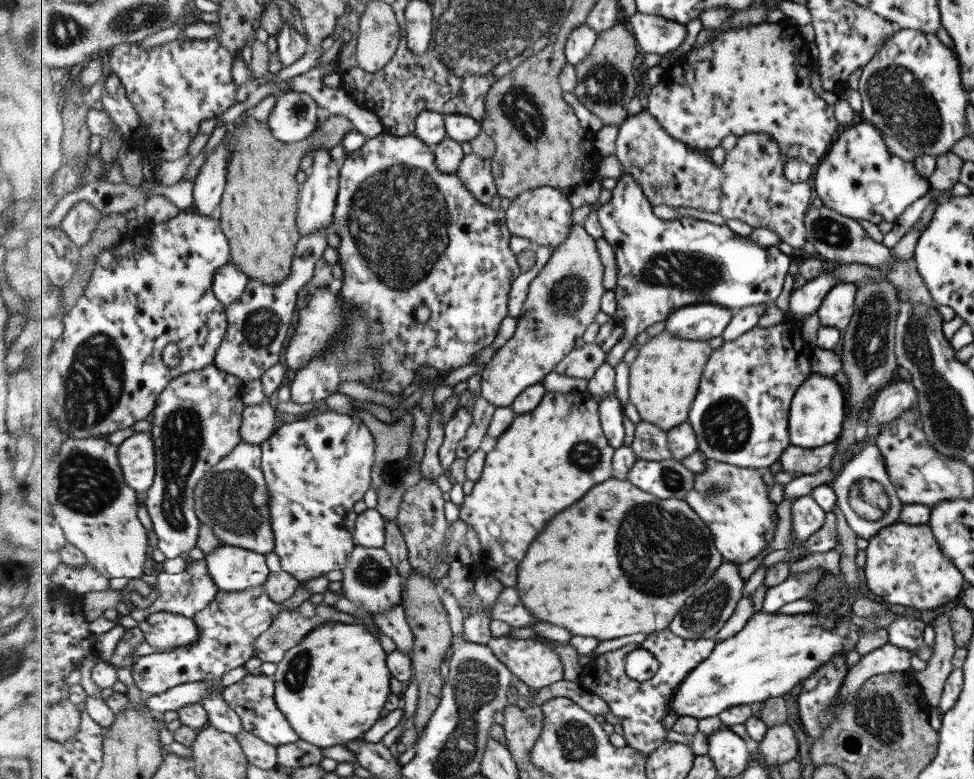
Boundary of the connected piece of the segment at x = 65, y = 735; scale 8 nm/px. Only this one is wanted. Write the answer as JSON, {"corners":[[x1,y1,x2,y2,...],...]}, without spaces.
{"corners":[[71,699,47,705,47,731,56,742,73,741,81,728,82,711]]}

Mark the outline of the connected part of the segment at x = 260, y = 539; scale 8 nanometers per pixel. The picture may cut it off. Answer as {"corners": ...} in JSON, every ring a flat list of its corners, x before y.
{"corners":[[243,441,233,453,199,482,196,491,198,518,213,530,219,541,231,546,269,554,275,550,270,492,262,470,262,445]]}

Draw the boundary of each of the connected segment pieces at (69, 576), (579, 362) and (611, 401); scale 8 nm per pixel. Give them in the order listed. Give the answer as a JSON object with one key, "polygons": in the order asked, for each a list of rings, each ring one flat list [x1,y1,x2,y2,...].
{"polygons":[[[61,562,52,575,52,580,59,588,75,592,75,594,103,591,110,588,109,578,101,574,99,570,95,570,95,567,89,563,83,567,69,567]],[[596,342,573,349,556,368,559,374,573,378,593,378,597,369,607,362,607,352]],[[615,392,605,396,603,400,599,400,599,415,601,415,602,425,611,446,616,449,623,446,623,442,625,442,623,418,625,416,623,416,623,407,617,396,615,396]]]}

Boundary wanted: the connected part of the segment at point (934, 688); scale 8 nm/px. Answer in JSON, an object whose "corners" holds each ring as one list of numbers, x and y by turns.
{"corners":[[947,611,939,614,931,622,931,626,934,630,931,655,926,661,925,668,915,672,915,678,919,683,928,706,935,709,937,708,945,679,953,670,951,659,956,646,952,639,951,625,949,625]]}

